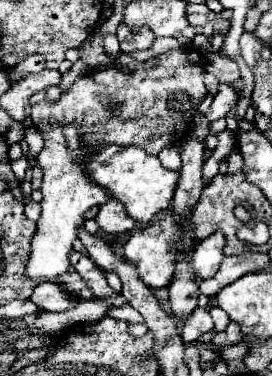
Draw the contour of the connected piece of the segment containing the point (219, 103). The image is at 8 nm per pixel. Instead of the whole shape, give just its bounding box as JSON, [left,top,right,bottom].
[206,85,238,121]

